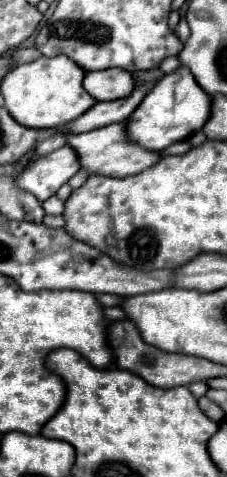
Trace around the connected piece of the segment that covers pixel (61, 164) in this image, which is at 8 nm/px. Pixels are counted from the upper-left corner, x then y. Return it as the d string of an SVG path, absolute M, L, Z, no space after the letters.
M65 144L59 150L51 152L49 156L37 160L37 164L29 164L19 174L19 186L31 192L39 202L45 202L79 170L81 164L75 150L69 144Z

